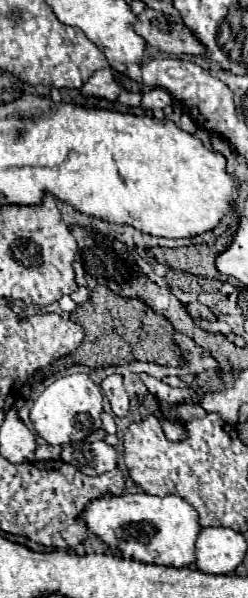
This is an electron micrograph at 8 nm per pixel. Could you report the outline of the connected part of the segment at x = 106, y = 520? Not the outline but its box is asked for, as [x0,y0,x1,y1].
[78,493,200,567]

